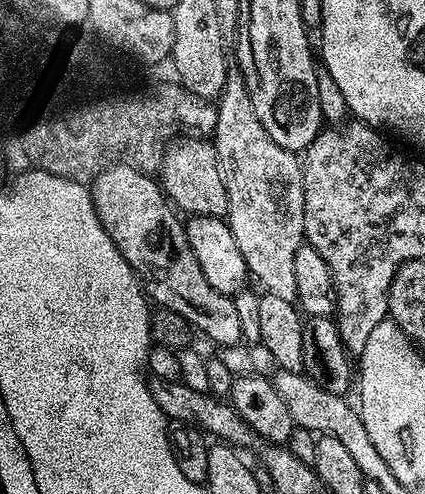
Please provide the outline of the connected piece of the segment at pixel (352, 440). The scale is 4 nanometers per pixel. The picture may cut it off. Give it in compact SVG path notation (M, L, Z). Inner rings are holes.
M277 368L271 376L271 383L276 393L284 400L295 426L306 428L318 435L332 435L344 443L357 467L363 471L370 469L385 470L386 462L377 452L363 425L361 414L346 403L341 395L330 393L307 378L303 372L296 372Z

